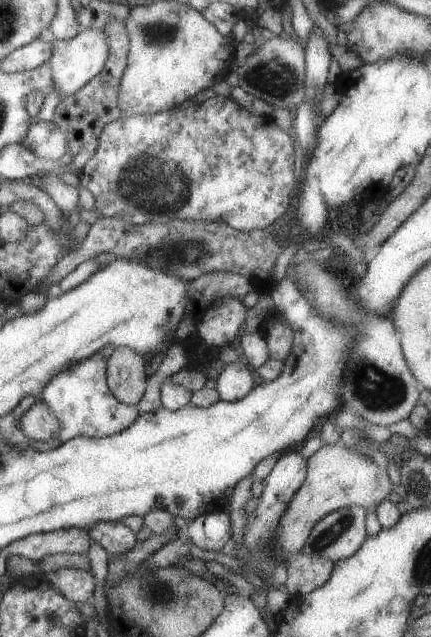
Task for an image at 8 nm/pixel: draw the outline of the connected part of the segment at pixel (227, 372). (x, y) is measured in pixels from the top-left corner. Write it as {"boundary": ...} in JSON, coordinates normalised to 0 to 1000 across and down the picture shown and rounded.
{"boundary":[[[559,567],[522,573],[501,598],[513,630],[548,631],[571,625],[587,612],[582,582],[582,576]]]}

